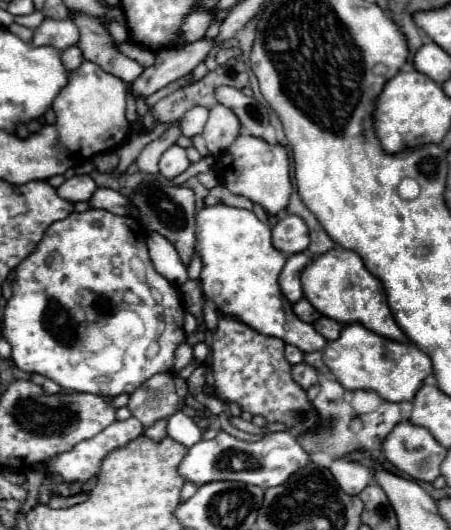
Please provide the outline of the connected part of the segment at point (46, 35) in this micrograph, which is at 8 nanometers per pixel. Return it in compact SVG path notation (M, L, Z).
M44 19L38 29L34 29L32 37L34 45L50 45L58 51L64 51L66 47L72 47L78 43L78 31L72 19L64 21L54 21L54 19Z

